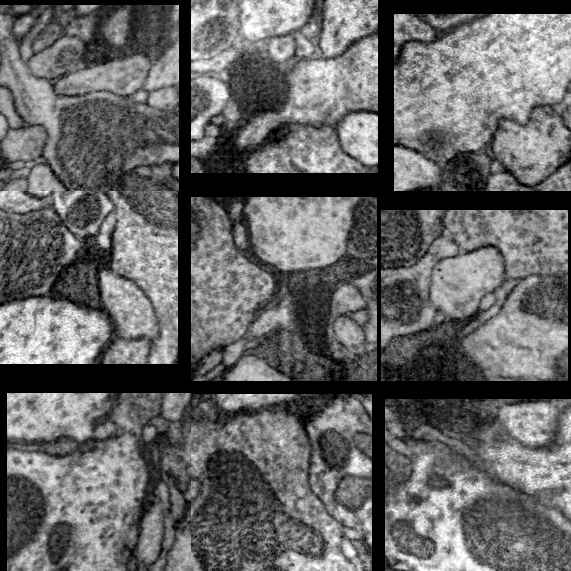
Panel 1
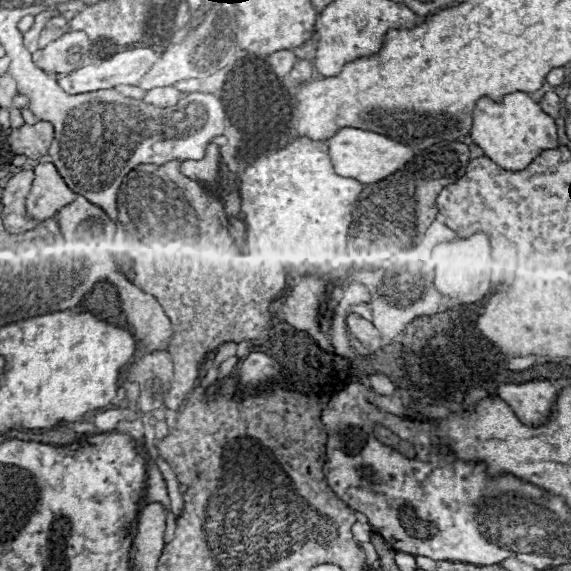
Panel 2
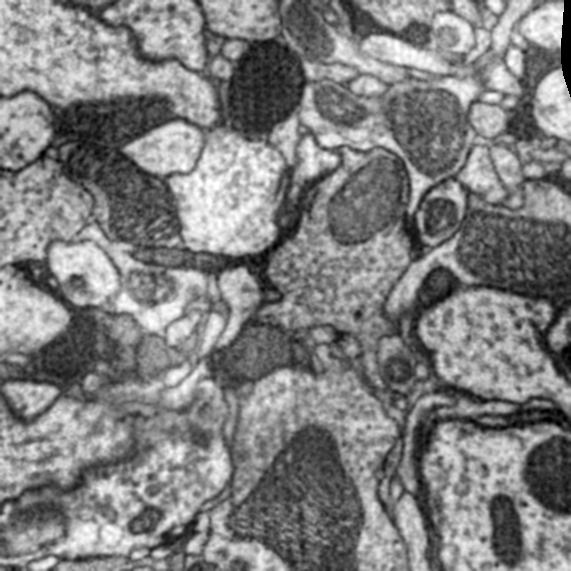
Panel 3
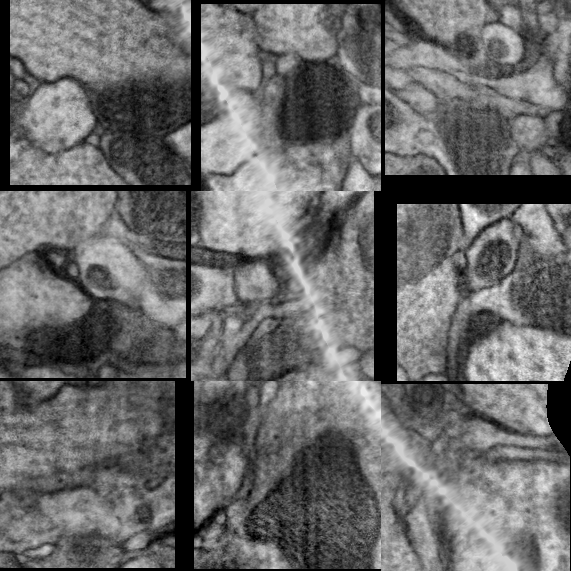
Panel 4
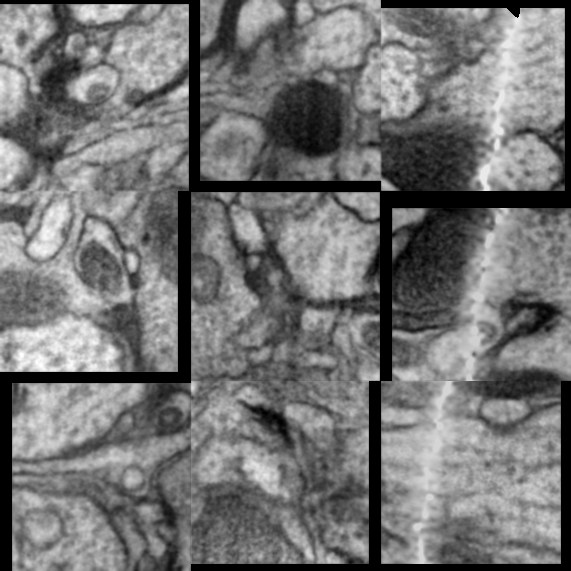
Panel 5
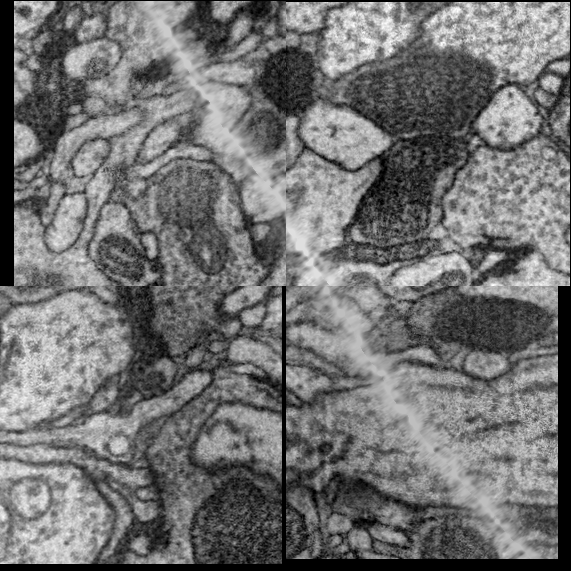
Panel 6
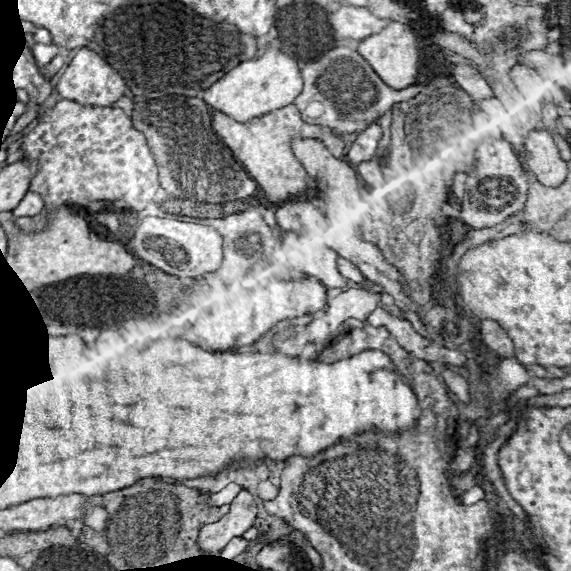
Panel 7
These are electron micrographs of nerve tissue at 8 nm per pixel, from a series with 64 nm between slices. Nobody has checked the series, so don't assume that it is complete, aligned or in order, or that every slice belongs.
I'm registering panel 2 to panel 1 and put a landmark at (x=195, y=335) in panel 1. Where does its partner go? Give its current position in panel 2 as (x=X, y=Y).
(x=207, y=329)

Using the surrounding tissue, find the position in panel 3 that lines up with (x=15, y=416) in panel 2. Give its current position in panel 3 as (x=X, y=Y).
(x=539, y=392)

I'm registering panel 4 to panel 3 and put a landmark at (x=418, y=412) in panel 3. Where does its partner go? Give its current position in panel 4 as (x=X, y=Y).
(x=444, y=440)

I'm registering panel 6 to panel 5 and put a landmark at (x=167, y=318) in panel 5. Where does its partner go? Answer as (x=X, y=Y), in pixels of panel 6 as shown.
(x=172, y=293)

